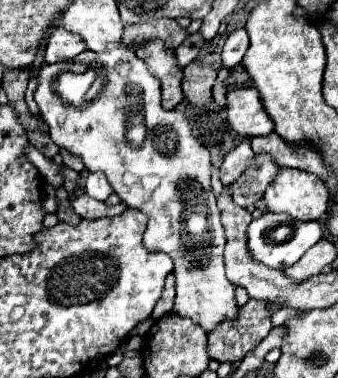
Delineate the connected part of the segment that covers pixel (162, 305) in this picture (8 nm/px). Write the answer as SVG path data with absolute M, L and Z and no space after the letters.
M169 274L167 280L165 280L165 290L163 290L161 298L159 298L157 304L155 304L151 318L153 318L153 320L159 320L161 316L169 314L171 308L173 308L173 298L175 298L175 278L173 278L173 274Z

